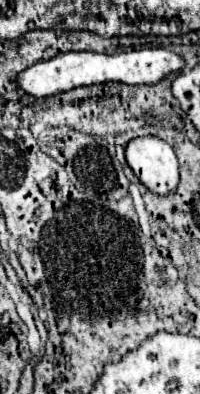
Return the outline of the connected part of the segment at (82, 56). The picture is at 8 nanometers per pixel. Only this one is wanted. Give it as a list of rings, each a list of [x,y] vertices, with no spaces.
[[[156,47],[156,49],[138,49],[128,51],[120,55],[100,55],[90,51],[78,51],[78,53],[60,53],[52,59],[36,61],[32,67],[20,71],[16,75],[16,85],[32,95],[32,97],[54,97],[58,93],[82,87],[82,85],[96,85],[96,83],[110,83],[110,81],[122,81],[128,85],[150,85],[162,81],[166,75],[180,71],[184,67],[184,61],[180,55]]]

